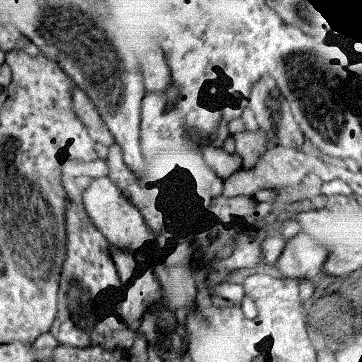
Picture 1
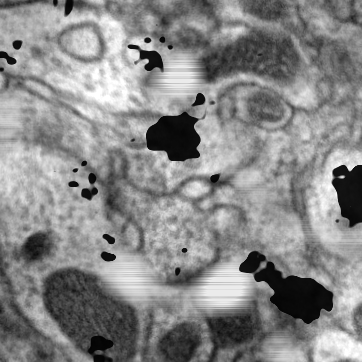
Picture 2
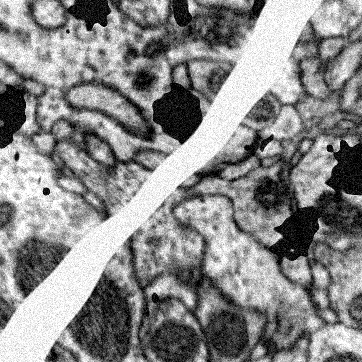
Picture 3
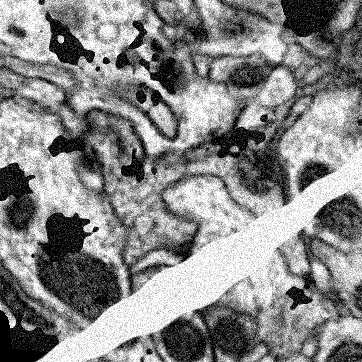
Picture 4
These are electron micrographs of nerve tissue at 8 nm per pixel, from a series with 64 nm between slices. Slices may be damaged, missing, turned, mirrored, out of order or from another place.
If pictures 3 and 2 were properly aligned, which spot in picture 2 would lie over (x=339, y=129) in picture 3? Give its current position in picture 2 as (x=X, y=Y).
(x=355, y=137)

